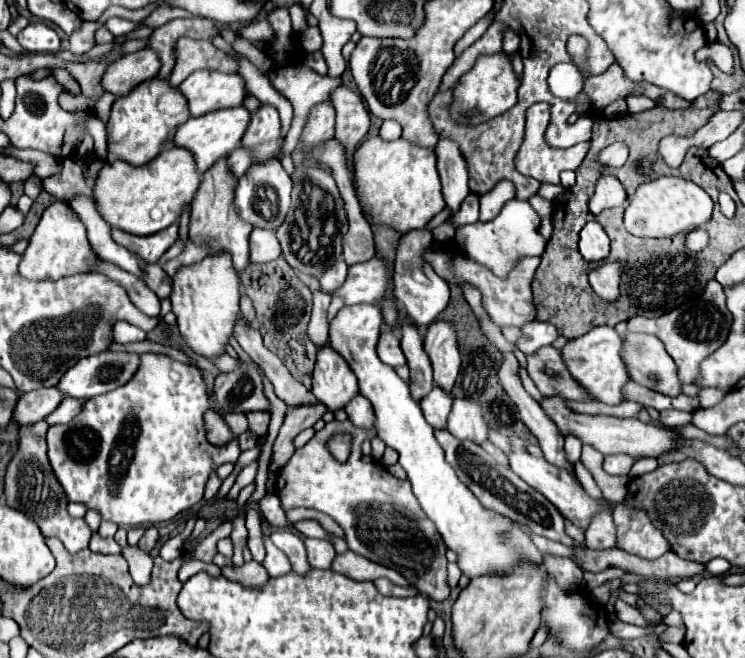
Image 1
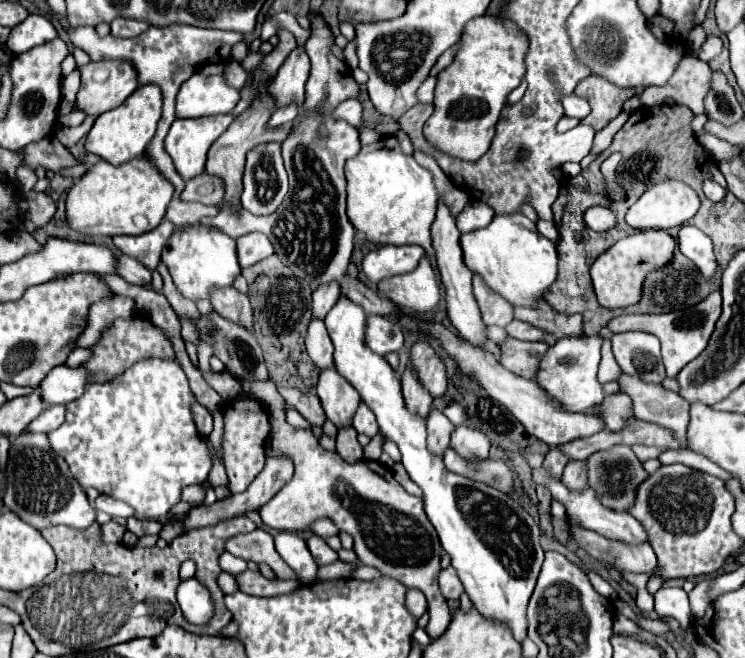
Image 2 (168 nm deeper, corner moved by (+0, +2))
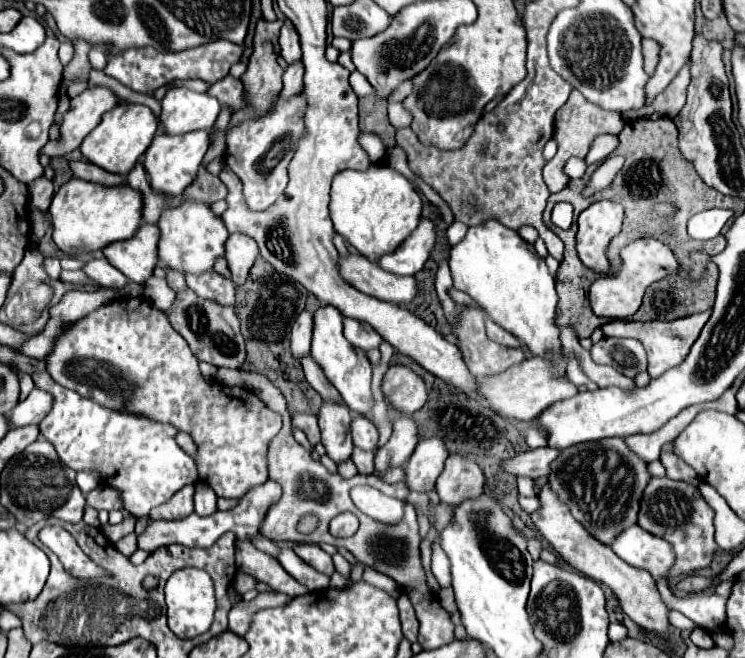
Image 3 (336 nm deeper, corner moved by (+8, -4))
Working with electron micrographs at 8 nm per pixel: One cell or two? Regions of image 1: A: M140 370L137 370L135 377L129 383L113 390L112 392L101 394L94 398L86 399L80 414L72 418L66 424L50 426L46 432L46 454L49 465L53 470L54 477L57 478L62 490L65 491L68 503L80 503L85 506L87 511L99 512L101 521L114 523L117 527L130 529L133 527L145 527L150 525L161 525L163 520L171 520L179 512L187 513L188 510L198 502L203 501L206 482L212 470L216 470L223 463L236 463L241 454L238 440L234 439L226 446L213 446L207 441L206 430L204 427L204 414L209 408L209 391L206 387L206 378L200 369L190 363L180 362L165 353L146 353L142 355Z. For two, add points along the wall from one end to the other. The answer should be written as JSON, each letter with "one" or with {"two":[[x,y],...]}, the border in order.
{"A":"one"}

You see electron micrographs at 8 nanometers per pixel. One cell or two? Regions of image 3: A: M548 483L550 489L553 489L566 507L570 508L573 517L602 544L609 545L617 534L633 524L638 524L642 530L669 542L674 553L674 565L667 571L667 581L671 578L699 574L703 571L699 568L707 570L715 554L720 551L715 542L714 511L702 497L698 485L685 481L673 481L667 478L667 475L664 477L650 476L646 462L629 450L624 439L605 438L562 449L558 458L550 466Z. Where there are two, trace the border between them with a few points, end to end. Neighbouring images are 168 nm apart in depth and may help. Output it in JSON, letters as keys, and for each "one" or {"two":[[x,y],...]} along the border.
{"A":{"two":[[652,477],[646,483],[639,500],[636,523]]}}

